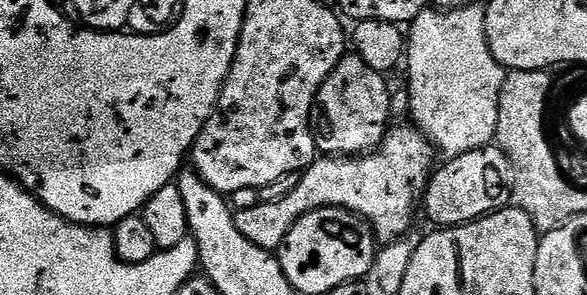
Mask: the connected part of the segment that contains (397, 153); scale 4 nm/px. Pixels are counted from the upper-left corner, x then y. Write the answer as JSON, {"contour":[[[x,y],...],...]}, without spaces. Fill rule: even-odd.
{"contour":[[[406,123],[398,129],[390,128],[376,149],[360,155],[321,155],[301,174],[299,183],[286,197],[275,203],[259,203],[255,207],[238,209],[233,214],[235,227],[255,247],[263,247],[270,251],[280,250],[281,244],[287,239],[291,227],[303,216],[316,209],[346,209],[356,213],[369,225],[374,238],[384,243],[406,236],[410,232],[409,223],[413,217],[413,208],[418,208],[419,198],[425,192],[431,174],[434,172],[433,157],[435,150],[420,129]]]}

